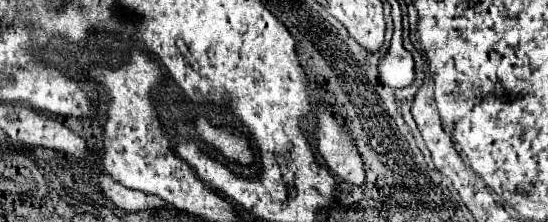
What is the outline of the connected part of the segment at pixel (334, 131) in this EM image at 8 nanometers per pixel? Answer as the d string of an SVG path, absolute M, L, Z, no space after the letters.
M319 109L314 117L317 128L312 136L329 171L341 181L361 185L365 177L363 163L351 137L337 125L335 117L329 111Z

